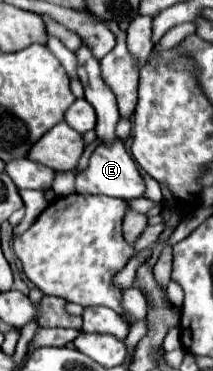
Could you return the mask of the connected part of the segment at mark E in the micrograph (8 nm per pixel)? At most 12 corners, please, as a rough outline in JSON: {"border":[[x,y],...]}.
{"border":[[121,139],[97,145],[75,191],[131,199],[143,175]]}

